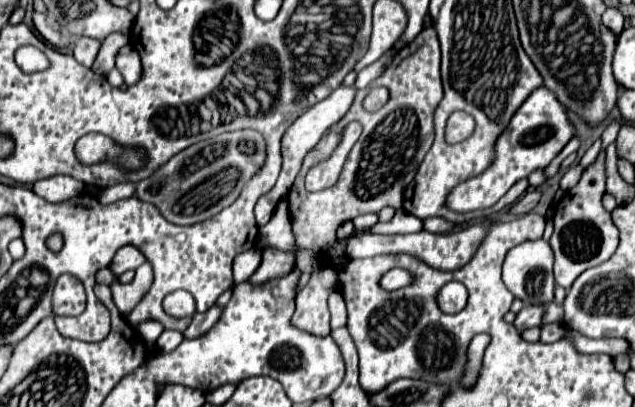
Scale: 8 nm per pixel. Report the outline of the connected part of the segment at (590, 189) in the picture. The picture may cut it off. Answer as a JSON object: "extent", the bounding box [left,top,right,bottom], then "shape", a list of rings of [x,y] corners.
{"extent":[550,151,618,291],"shape":[[[600,151],[596,161],[584,169],[580,183],[574,189],[566,191],[554,209],[554,233],[550,237],[550,245],[556,257],[554,277],[556,285],[564,287],[566,291],[582,271],[604,263],[606,259],[612,257],[612,253],[618,247],[618,229],[612,223],[610,213],[602,207],[604,193],[606,193],[606,151]]]}

